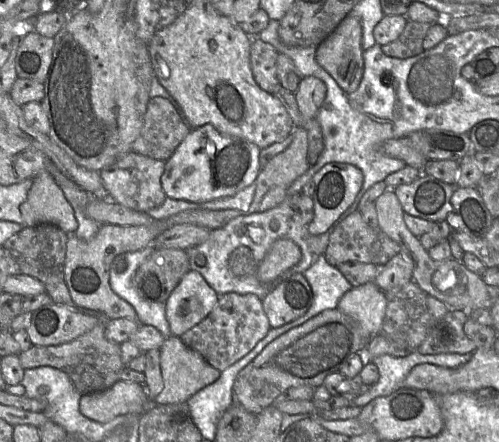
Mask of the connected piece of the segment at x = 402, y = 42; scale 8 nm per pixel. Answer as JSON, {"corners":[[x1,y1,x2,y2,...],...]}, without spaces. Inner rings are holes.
{"corners":[[408,20,404,31,396,40,381,46,383,53,399,59,407,59,421,54,424,52,423,41,431,26,430,23]]}

